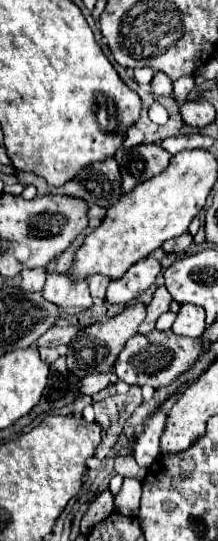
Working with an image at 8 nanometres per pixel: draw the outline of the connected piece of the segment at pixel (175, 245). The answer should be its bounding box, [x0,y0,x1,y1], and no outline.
[162,233,192,253]

